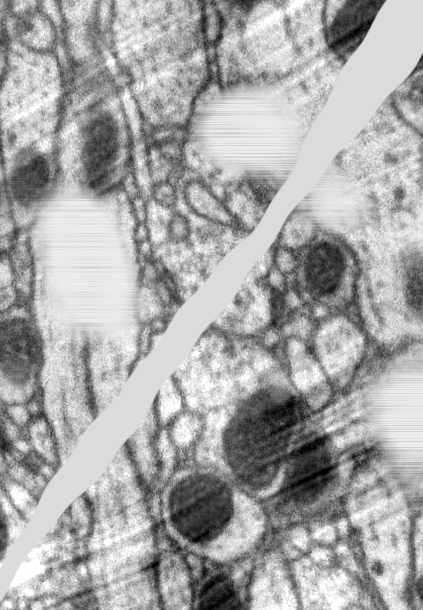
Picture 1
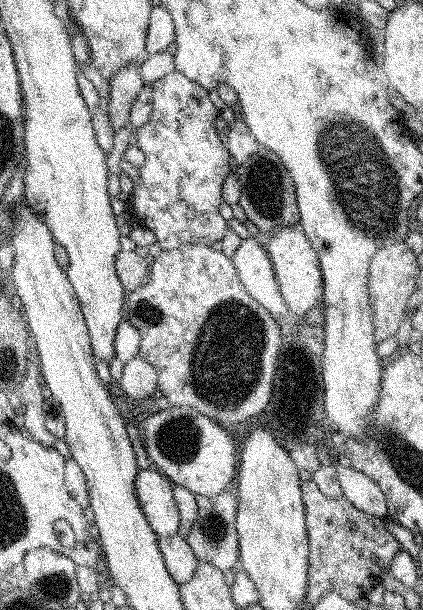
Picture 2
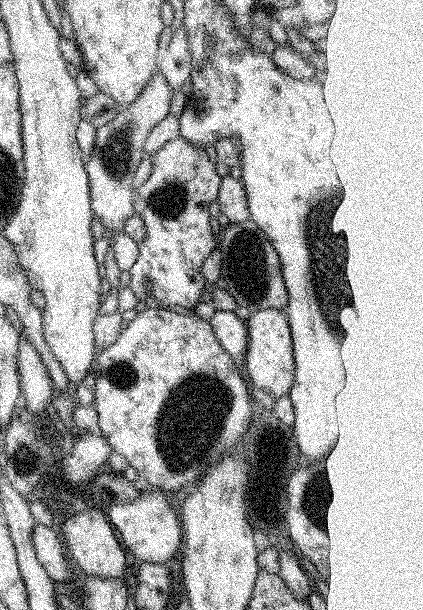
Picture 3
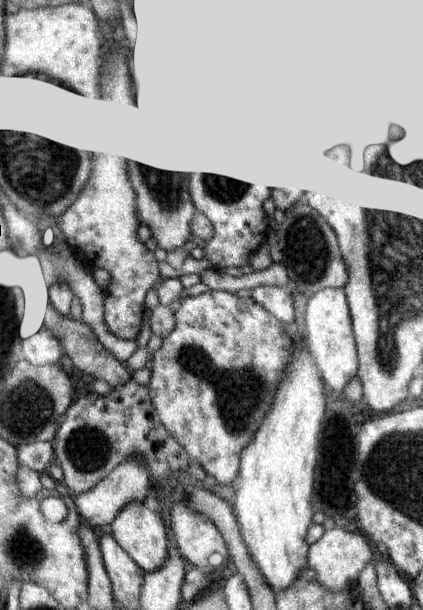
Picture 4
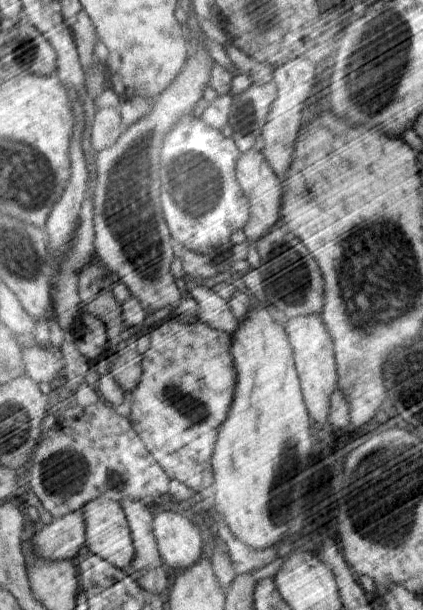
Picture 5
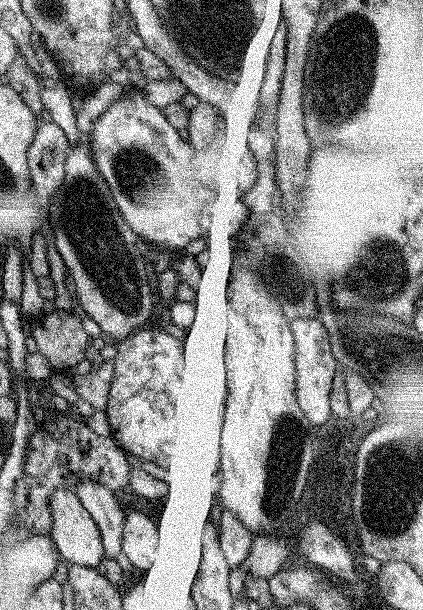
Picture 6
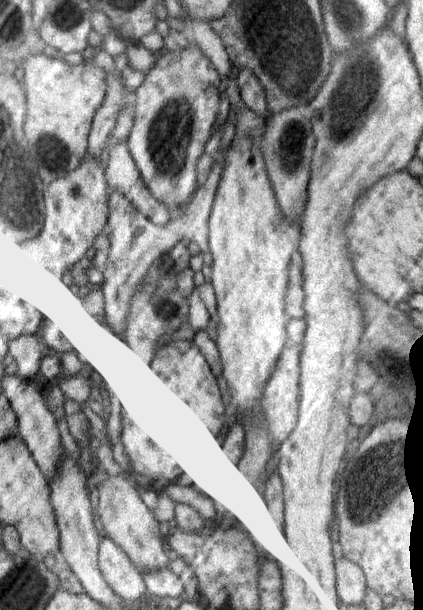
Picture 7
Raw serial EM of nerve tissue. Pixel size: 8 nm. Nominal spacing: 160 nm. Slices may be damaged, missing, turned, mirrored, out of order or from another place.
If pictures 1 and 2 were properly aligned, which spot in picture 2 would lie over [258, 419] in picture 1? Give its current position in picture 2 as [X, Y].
[222, 337]

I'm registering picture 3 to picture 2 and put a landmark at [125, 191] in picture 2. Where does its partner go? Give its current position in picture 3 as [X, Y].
[112, 247]

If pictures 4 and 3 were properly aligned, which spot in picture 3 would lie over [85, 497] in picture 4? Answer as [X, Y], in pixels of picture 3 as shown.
[23, 504]

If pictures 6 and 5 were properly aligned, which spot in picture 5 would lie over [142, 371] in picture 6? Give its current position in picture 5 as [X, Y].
[176, 370]

